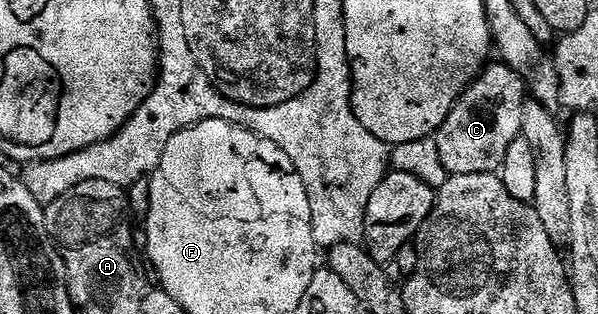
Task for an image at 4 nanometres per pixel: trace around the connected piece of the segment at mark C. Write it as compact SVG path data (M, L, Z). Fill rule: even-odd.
M501 63L487 64L477 79L460 94L448 119L444 119L433 138L440 153L440 163L446 168L447 174L480 175L501 170L504 155L508 155L508 147L513 141L519 140L522 132L522 104L527 99L528 90L522 77L516 75L516 71Z

